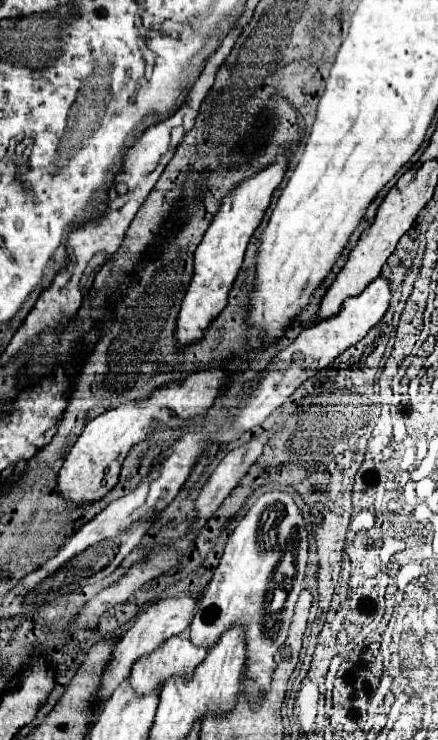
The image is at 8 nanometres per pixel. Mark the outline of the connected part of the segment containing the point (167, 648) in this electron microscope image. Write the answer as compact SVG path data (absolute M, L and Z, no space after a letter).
M172 636L156 652L136 662L130 676L132 690L140 696L152 694L156 688L162 688L164 682L172 676L190 678L192 670L206 658L204 648L200 650L190 640Z

